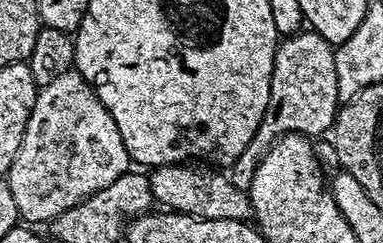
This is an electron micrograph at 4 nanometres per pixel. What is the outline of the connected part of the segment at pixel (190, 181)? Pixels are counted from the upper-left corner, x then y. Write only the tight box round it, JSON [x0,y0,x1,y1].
[149,165,251,222]

